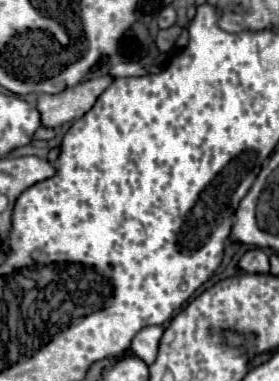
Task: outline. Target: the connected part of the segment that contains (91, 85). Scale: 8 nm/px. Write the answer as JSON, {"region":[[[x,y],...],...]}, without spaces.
{"region":[[[111,76],[93,78],[67,88],[59,94],[41,94],[37,98],[37,110],[41,114],[41,124],[47,128],[61,126],[81,118],[97,100],[97,96],[111,84]]]}

